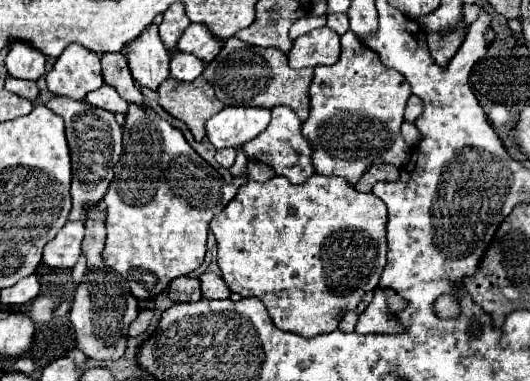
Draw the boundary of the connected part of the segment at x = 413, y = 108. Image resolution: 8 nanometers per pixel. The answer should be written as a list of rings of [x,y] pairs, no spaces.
[[[411,96],[411,98],[409,98],[409,102],[407,102],[405,120],[407,120],[407,122],[415,122],[415,120],[417,120],[417,116],[419,116],[421,112],[423,112],[423,102],[421,102],[421,98]]]

